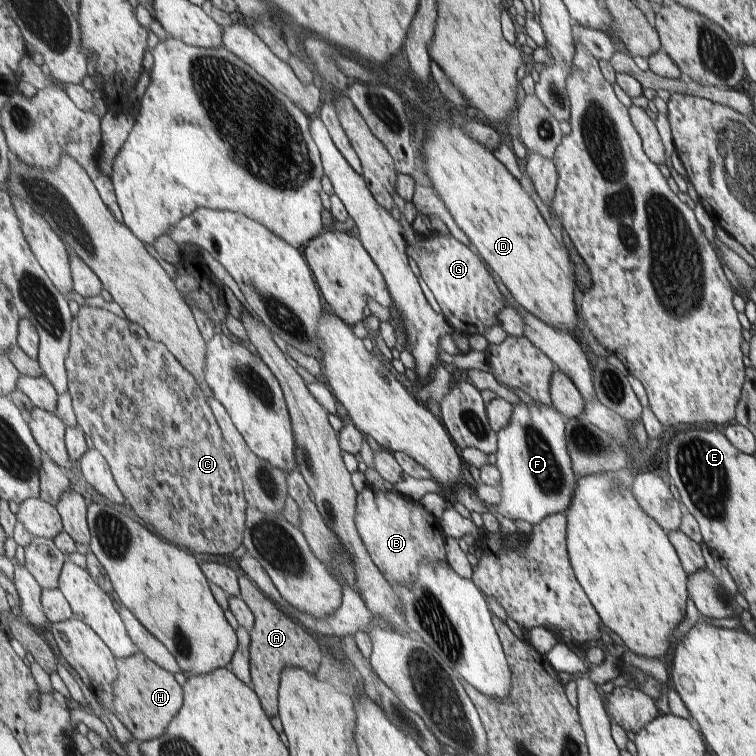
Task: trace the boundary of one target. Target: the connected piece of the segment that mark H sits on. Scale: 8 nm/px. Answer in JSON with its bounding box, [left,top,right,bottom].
[114,651,184,743]

